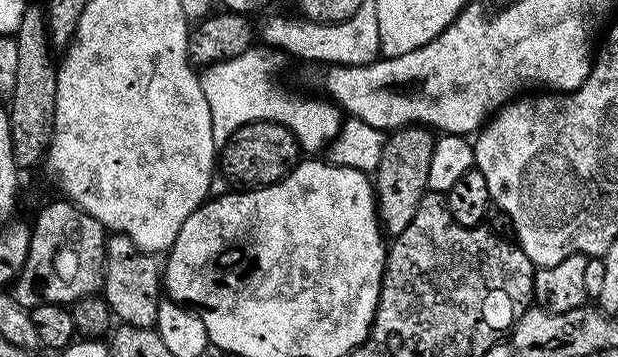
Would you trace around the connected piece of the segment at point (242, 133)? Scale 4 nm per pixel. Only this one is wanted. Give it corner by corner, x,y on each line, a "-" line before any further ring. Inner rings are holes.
247,123
218,152
217,167
228,184
240,183
240,188
254,189
280,183
300,159
299,143
288,127
280,123

